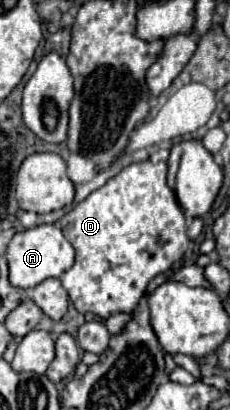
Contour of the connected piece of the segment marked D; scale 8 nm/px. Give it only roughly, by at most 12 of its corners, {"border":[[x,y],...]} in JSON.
{"border":[[166,163],[62,219],[80,313],[130,313],[188,249]]}

